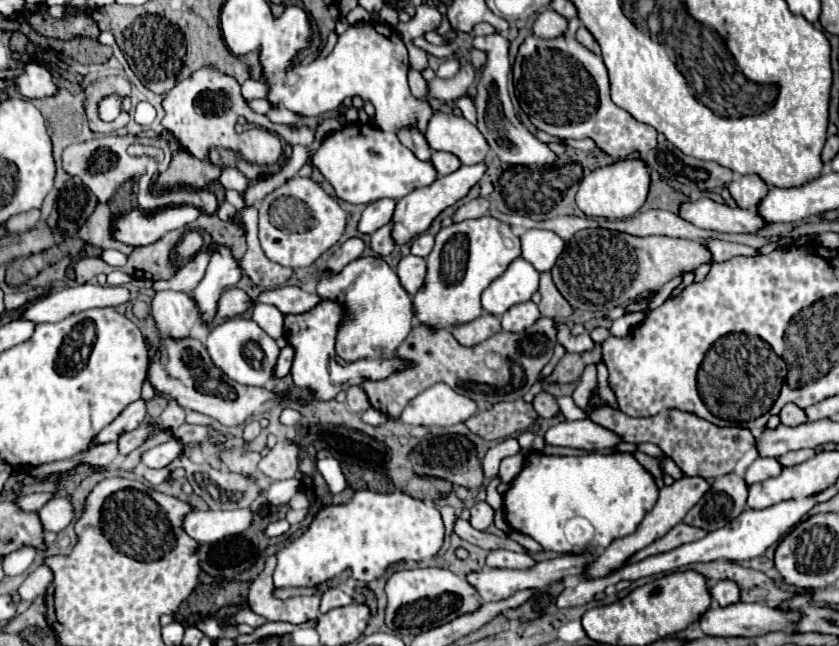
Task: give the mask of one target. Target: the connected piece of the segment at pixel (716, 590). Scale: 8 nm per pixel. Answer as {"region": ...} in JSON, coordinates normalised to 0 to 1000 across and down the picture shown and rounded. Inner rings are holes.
{"region":[[[870,896],[846,899],[846,918],[851,930],[856,930],[861,940],[882,930],[882,909],[877,899],[870,899]]]}

